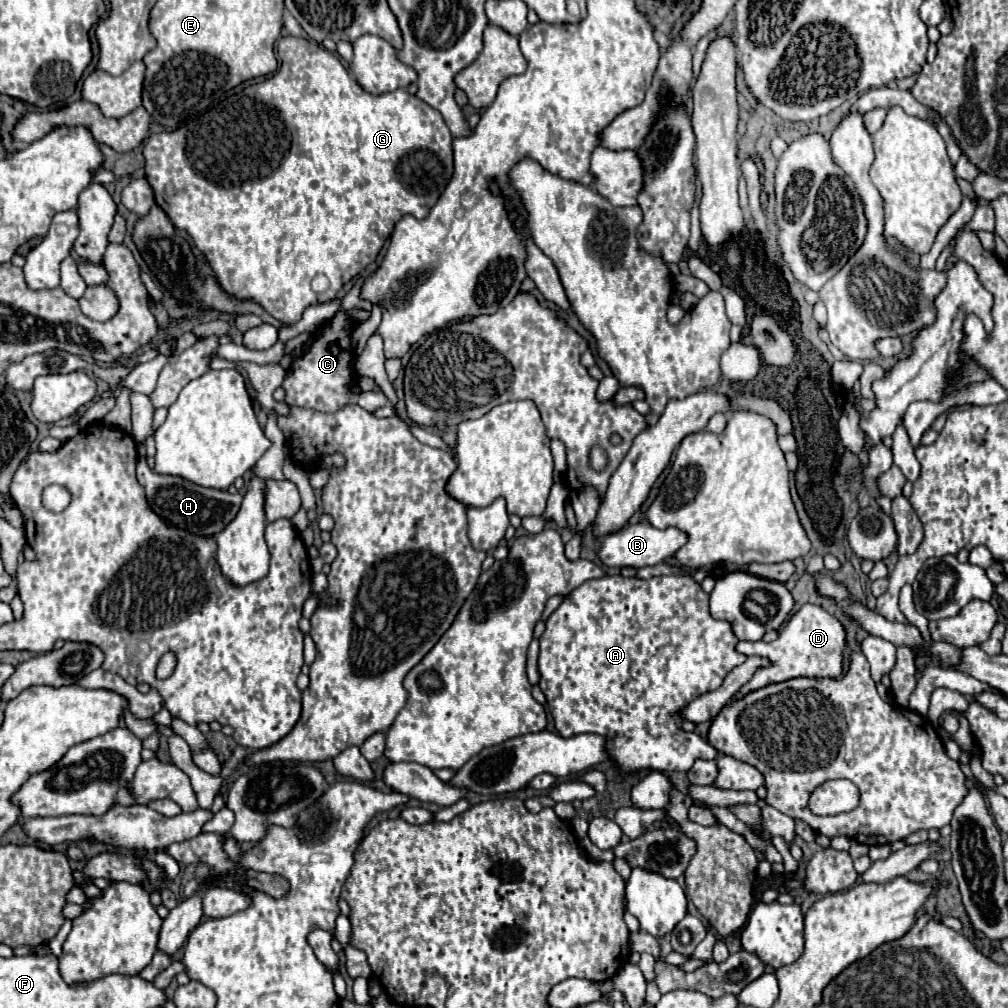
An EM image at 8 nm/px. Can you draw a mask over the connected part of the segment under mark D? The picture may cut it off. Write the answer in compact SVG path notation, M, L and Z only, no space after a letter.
M804 604L780 630L780 636L774 642L738 642L736 652L746 654L746 656L760 656L768 658L770 666L762 666L754 672L752 680L744 684L732 700L740 700L746 694L776 684L784 682L790 678L798 676L810 676L810 678L838 678L842 674L842 650L846 646L846 634L842 624L822 610L820 606L814 604Z

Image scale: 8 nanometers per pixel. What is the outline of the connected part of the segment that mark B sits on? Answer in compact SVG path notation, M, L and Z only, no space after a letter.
M638 522L638 524L626 524L620 530L614 530L610 534L606 534L602 538L600 550L598 550L598 558L604 566L610 568L642 568L642 566L656 566L660 562L664 562L666 558L670 558L678 548L682 548L686 542L684 532L676 530L676 528L666 528L666 530L658 530L652 528L650 524Z

